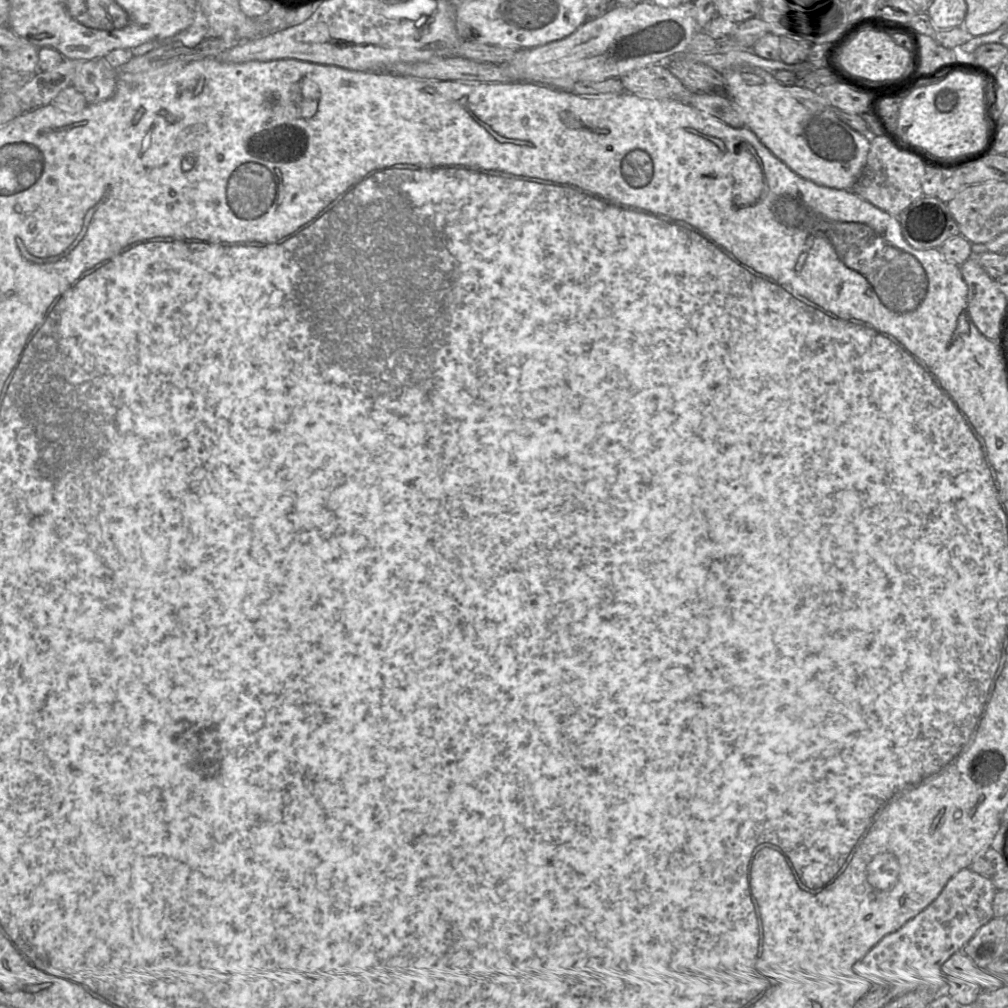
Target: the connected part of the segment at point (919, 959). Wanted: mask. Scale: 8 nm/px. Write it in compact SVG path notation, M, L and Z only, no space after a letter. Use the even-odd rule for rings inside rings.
M969 868L958 871L932 903L898 930L884 936L854 964L853 971L873 986L886 986L893 994L893 998L916 989L945 992L947 979L942 974L942 964L953 954L961 951L979 928L994 917L992 903L996 891L990 878L983 877Z

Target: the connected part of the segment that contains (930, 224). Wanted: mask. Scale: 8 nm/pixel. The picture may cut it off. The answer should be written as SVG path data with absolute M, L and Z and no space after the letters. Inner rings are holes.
M921 197L896 216L905 241L917 250L939 248L946 240L959 235L959 229L947 203L936 198Z

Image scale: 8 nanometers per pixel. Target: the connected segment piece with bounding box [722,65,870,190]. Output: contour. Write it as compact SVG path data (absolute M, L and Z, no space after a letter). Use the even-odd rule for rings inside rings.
M745 65L738 66L732 68L730 70L724 71L724 80L725 87L724 93L728 96L731 102L734 105L735 110L738 115L741 117L744 127L750 129L760 140L760 142L779 160L785 163L793 172L802 178L812 181L818 185L834 188L837 190L851 190L855 183L860 178L863 173L864 166L866 165L867 156L870 150L870 139L862 135L861 133L855 131L850 126L842 122L836 115L834 110L838 110L833 108L826 99L824 99L821 95L817 94L815 91L804 88L802 86L794 85L794 86L786 86L778 82L772 72L769 72L765 69Z

